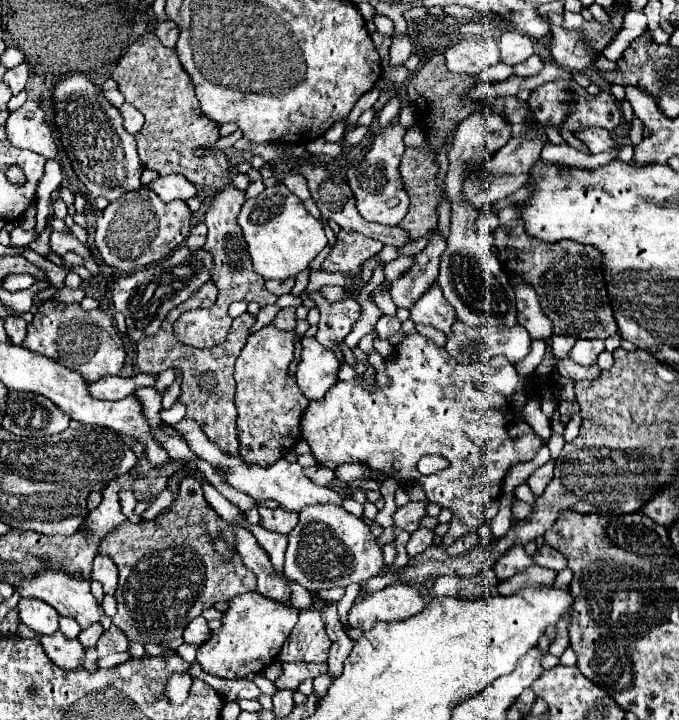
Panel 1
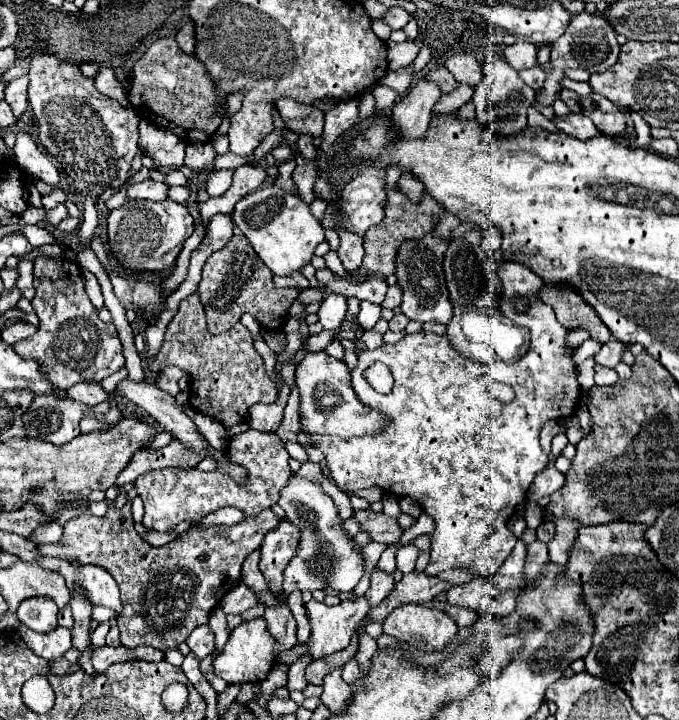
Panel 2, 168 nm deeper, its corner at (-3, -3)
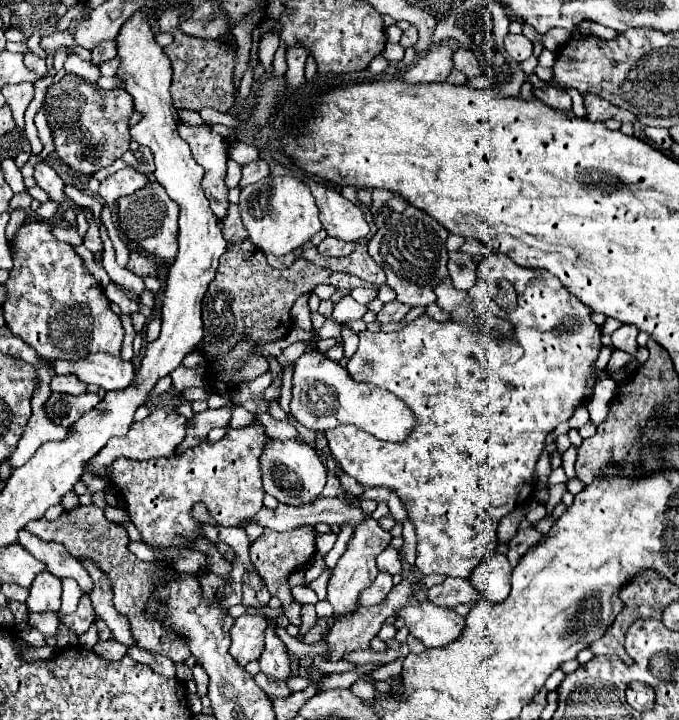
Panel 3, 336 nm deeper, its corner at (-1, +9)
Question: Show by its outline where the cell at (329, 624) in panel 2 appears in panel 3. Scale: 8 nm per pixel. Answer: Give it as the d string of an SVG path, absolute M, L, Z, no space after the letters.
M373 518L365 520L365 524L359 524L353 530L351 540L347 542L347 550L339 559L337 566L333 568L329 584L327 584L327 600L333 604L335 614L347 616L347 614L357 610L357 598L359 598L361 590L369 588L373 584L375 576L379 574L375 558L389 546L389 540L391 540L391 532L383 530L379 526L379 522L373 520Z

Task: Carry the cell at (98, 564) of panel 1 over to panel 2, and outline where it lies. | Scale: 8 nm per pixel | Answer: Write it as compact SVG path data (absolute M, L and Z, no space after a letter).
M41 556L39 560L35 560L35 564L39 564L41 568L59 572L67 580L69 590L73 586L81 586L95 606L107 606L107 608L115 610L117 614L121 612L117 582L113 580L113 576L105 568L99 568L99 566L79 566L79 568L75 568L67 560L49 558L49 556Z

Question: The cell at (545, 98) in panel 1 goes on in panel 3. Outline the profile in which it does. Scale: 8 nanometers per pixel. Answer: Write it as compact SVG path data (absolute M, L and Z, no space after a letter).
M585 94L585 108L587 108L587 118L591 122L605 122L609 118L615 118L619 122L635 122L635 116L631 112L615 108L611 102L595 94Z

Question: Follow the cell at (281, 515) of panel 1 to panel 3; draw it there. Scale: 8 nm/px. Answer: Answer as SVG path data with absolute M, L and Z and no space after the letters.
M301 526L301 528L289 530L289 532L265 530L255 542L251 542L251 550L249 550L251 564L255 566L257 574L261 576L261 580L267 586L267 590L271 592L271 596L277 596L283 602L283 614L295 626L301 624L301 604L297 604L293 600L291 586L287 582L289 582L289 576L295 570L301 570L301 568L311 564L311 558L315 556L315 552L317 552L317 548L315 548L315 536L313 536L313 528L311 526Z

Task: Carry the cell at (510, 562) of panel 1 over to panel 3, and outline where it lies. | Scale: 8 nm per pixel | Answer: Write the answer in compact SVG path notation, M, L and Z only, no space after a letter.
M493 554L469 574L469 584L479 590L479 602L499 604L509 596L511 588L511 564L503 554Z

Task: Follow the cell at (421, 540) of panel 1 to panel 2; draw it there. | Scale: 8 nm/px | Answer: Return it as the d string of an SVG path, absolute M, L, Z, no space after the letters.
M407 544L397 552L397 568L407 574L415 568L415 560L419 556L419 548L415 544Z

